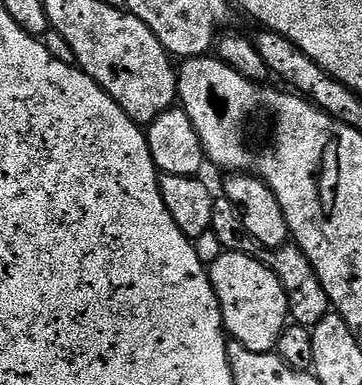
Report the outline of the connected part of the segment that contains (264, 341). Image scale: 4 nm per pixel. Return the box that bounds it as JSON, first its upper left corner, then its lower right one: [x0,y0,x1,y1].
[208,251,290,353]

